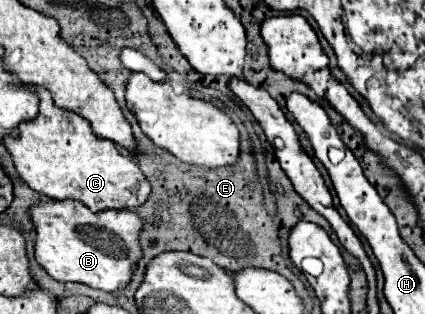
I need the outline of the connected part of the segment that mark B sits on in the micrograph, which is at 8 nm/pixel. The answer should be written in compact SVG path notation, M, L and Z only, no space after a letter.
M38 200L30 206L34 224L36 262L60 282L80 282L98 290L116 292L126 286L136 260L142 256L138 234L144 222L132 210L90 212L76 200Z

